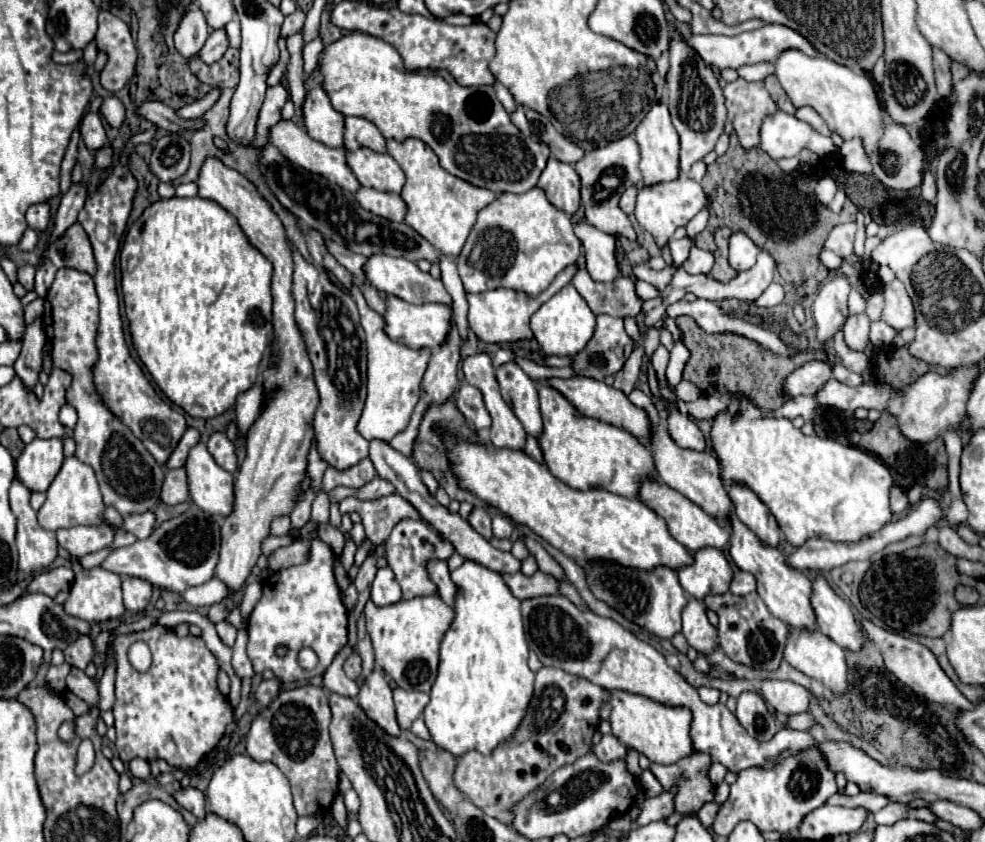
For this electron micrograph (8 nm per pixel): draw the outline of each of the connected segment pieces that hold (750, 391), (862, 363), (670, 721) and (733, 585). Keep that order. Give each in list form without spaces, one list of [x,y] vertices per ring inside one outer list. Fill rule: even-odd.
[[[678,317],[676,325],[680,327],[680,331],[684,335],[686,349],[690,351],[690,359],[686,361],[682,379],[694,383],[704,395],[726,397],[726,395],[744,393],[756,405],[760,405],[764,411],[774,411],[774,409],[782,407],[782,403],[786,401],[786,397],[782,395],[784,379],[794,369],[802,367],[804,363],[814,361],[814,359],[828,361],[828,353],[824,349],[810,351],[810,353],[798,353],[794,357],[778,357],[772,353],[772,359],[770,359],[770,351],[760,347],[756,341],[750,341],[742,335],[730,335],[730,333],[708,335],[698,327],[698,323],[692,317]],[[714,383],[718,385],[716,391],[712,387]]]
[[[842,329],[834,335],[834,347],[836,347],[836,351],[838,351],[838,357],[842,359],[842,365],[848,367],[850,371],[862,373],[862,371],[868,367],[868,359],[866,359],[864,353],[848,349],[848,345],[844,343],[844,333],[842,333]]]
[[[612,691],[610,705],[612,705],[612,715],[610,715],[612,733],[626,747],[634,747],[642,755],[646,755],[648,761],[660,765],[672,765],[694,753],[694,745],[690,739],[692,713],[686,707],[670,707],[626,691]]]
[[[736,569],[734,577],[730,581],[730,593],[732,595],[748,595],[752,591],[756,591],[756,579],[750,573]]]

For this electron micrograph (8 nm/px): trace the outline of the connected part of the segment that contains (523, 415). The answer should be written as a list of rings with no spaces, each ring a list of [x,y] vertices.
[[[514,361],[500,366],[496,378],[504,401],[512,403],[512,411],[520,419],[526,433],[538,437],[542,429],[542,417],[534,381]]]

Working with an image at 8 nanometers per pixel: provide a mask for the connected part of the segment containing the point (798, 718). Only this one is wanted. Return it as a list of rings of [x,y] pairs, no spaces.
[[[798,713],[798,715],[790,715],[790,727],[798,729],[798,731],[810,731],[816,725],[816,719],[810,713]]]

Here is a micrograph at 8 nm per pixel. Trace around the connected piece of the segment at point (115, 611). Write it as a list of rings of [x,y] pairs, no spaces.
[[[102,567],[74,569],[74,581],[64,601],[64,611],[72,617],[96,623],[122,617],[120,577]]]

